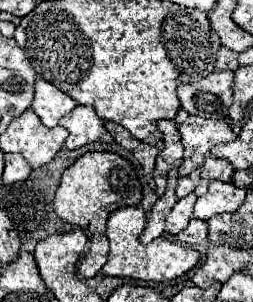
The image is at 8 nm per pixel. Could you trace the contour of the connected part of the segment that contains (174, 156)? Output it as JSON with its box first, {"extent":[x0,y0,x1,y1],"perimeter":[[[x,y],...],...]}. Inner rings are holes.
{"extent":[154,120,182,196],"perimeter":[[[160,120],[158,130],[164,134],[164,148],[156,158],[154,168],[154,180],[156,180],[156,194],[162,196],[166,190],[166,174],[172,168],[178,168],[182,164],[182,142],[180,134],[176,130],[176,124],[172,120]]]}

